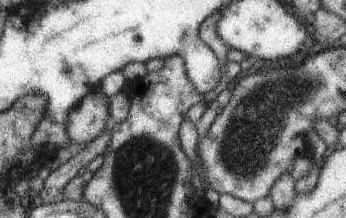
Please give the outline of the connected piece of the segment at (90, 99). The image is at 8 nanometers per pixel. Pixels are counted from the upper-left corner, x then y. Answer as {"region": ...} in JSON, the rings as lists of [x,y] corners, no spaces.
{"region":[[[102,91],[89,92],[70,109],[66,128],[74,151],[90,144],[105,131],[106,120],[110,116],[109,108],[106,108],[109,104],[110,98]]]}

